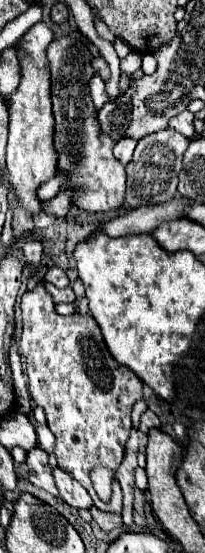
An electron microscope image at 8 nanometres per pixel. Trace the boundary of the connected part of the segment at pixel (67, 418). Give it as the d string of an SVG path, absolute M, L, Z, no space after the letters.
M38 283L22 295L22 339L20 351L26 359L28 391L38 407L44 409L48 427L56 437L58 465L80 481L102 511L122 511L120 481L112 479L112 499L102 501L90 481L90 471L98 465L116 473L124 459L126 439L132 427L132 405L142 399L142 381L130 369L114 361L98 323L92 315L58 315L52 297Z

